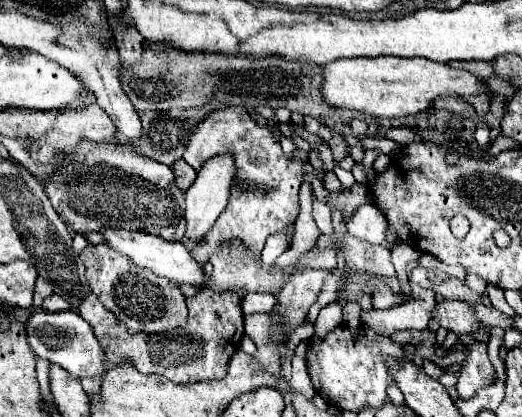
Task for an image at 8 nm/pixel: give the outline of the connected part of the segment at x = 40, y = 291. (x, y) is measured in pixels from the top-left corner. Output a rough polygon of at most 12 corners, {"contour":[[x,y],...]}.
{"contour":[[38,277],[33,297],[35,304],[41,304],[45,296],[53,292],[47,280]]}

